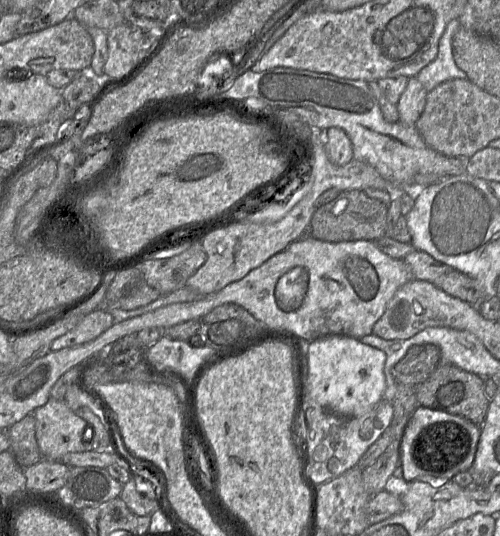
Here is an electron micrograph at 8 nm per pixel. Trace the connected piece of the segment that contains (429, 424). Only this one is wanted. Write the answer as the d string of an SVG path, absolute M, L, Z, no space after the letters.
M418 405L410 416L400 441L403 478L441 486L474 463L481 427L465 417Z

